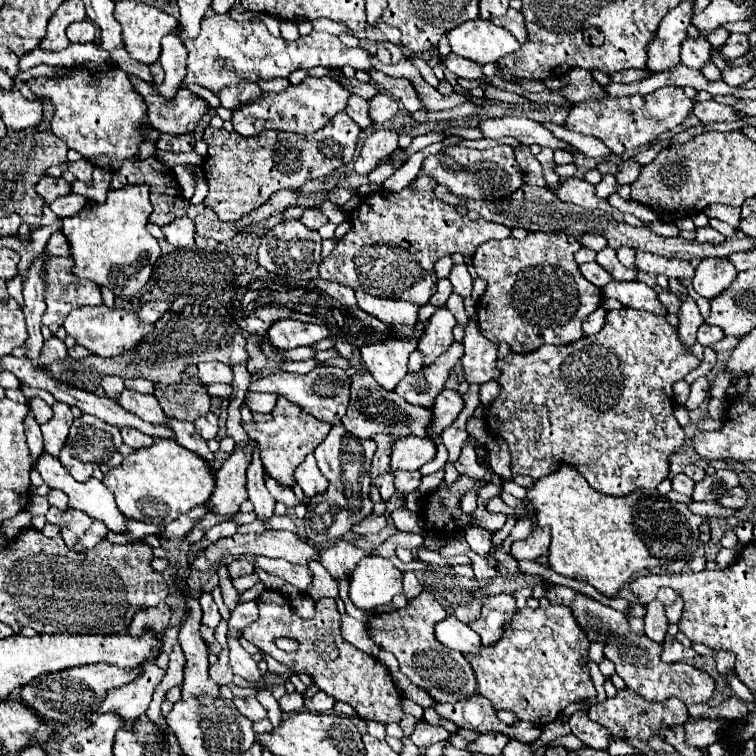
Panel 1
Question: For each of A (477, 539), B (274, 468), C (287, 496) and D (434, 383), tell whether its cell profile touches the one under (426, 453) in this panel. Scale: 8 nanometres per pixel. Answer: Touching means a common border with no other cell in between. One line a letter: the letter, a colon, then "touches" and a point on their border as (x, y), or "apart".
A: apart
B: apart
C: apart
D: apart

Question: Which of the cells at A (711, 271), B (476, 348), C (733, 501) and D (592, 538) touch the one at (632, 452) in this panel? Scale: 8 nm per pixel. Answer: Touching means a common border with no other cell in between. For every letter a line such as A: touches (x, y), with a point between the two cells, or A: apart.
A: apart
B: touches (496, 368)
C: apart
D: touches (589, 483)

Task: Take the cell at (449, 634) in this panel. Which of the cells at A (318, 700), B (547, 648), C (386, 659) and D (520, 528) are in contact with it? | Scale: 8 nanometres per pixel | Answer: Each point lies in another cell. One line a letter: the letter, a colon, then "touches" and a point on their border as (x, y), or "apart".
A: apart
B: touches (473, 652)
C: apart
D: apart

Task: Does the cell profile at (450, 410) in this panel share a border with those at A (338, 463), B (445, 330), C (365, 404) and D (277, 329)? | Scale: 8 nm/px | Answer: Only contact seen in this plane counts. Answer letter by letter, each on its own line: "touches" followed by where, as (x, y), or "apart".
A: apart
B: apart
C: touches (428, 421)
D: apart

